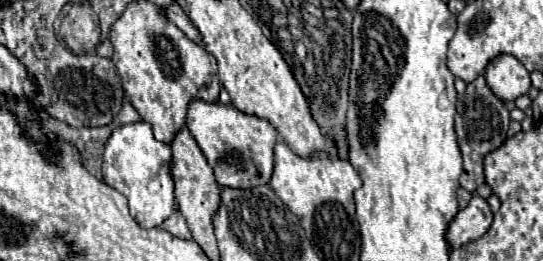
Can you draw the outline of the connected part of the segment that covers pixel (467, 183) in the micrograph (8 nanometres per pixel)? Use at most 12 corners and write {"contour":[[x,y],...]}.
{"contour":[[485,77],[457,99],[463,189],[485,183],[483,159],[503,145],[509,111]]}

